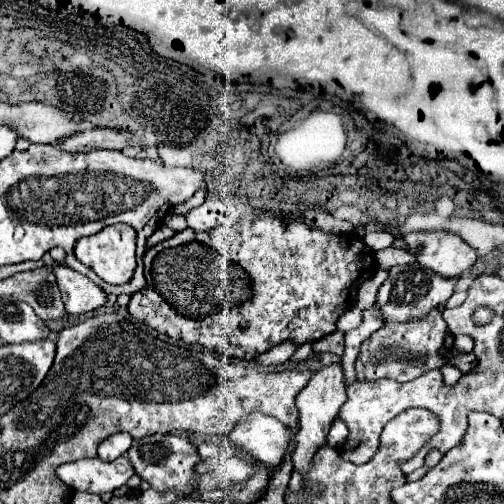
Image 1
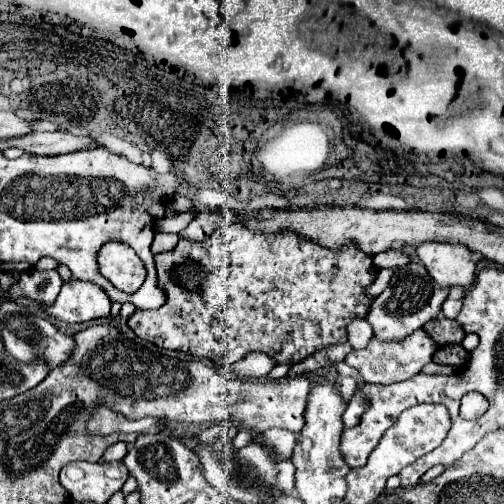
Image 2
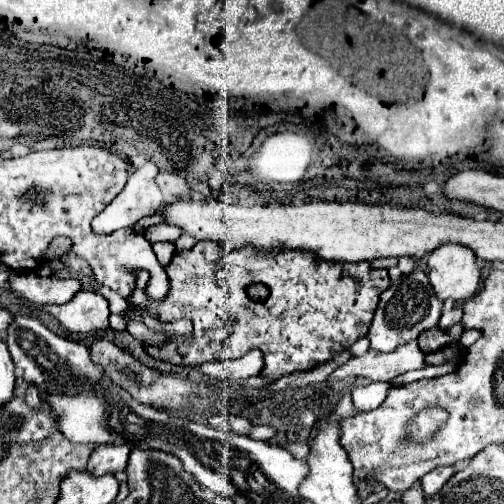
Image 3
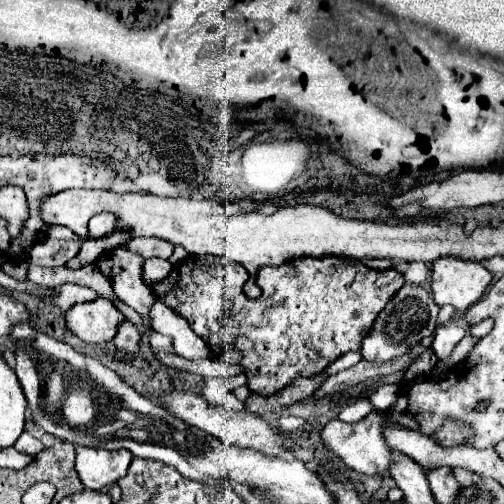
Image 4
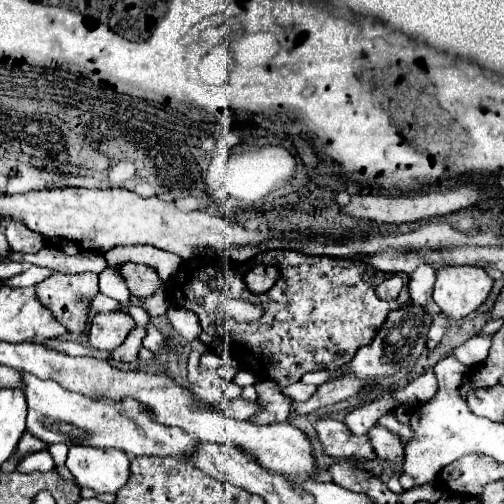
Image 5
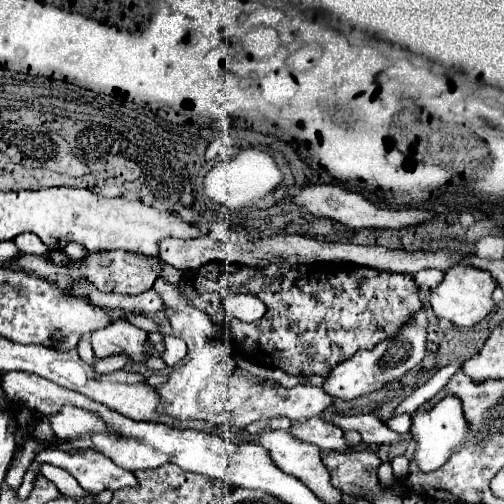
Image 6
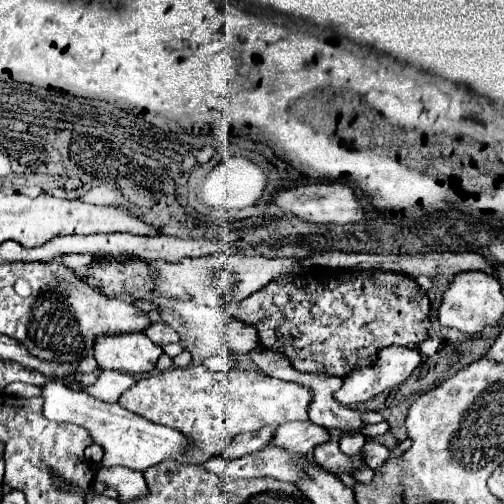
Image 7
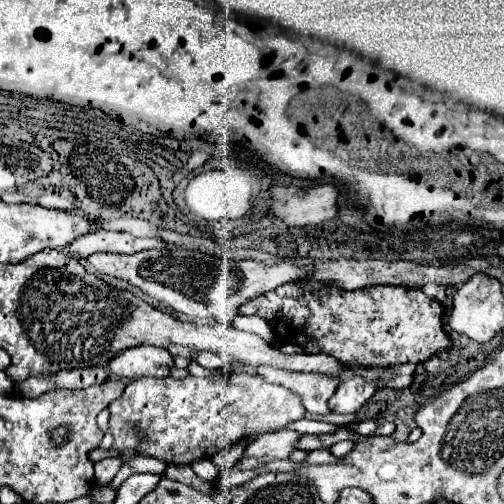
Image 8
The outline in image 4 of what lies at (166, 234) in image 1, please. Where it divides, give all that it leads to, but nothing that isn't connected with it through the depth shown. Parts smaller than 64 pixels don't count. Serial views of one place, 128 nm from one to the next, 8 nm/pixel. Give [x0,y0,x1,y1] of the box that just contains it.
[144,258,172,284]

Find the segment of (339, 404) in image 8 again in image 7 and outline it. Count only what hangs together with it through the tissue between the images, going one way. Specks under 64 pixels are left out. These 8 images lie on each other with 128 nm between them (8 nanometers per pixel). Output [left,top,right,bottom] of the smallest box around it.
[334,346,422,406]

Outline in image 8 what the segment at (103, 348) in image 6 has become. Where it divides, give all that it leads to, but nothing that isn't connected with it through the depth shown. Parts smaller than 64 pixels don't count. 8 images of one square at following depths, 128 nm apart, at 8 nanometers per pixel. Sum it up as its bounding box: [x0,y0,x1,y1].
[106,346,172,378]

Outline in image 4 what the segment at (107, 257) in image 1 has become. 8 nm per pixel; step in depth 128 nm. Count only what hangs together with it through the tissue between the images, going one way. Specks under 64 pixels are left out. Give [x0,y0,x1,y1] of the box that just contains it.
[152,256,404,394]

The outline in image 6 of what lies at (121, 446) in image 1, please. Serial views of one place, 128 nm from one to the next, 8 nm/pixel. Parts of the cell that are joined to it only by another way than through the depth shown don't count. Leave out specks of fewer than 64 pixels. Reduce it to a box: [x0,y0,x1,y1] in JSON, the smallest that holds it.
[18,448,138,496]

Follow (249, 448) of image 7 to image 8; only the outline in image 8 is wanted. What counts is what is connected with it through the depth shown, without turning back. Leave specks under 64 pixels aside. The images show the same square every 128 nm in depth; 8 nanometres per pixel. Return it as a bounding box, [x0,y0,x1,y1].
[212,438,252,474]

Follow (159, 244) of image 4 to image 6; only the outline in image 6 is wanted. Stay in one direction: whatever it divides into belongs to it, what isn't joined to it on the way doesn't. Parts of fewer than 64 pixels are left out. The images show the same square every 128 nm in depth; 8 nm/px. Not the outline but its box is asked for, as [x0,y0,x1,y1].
[154,278,186,310]

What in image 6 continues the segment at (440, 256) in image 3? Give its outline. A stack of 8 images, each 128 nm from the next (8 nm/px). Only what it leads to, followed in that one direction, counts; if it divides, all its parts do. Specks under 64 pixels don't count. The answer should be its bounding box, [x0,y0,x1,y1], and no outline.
[430,264,496,328]

